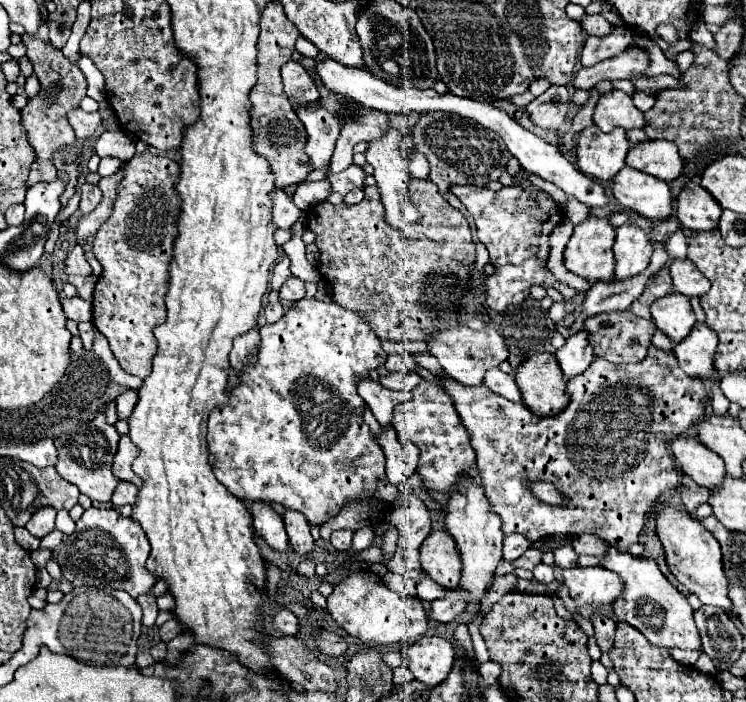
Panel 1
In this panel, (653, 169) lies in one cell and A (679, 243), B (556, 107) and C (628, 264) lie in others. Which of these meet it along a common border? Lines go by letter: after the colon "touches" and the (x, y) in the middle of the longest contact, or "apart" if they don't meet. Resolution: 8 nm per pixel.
A: apart
B: apart
C: apart

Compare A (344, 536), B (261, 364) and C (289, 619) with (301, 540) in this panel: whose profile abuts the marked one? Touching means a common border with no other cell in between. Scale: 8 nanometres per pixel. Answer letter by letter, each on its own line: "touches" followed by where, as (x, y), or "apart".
A: apart
B: touches (301, 514)
C: apart

